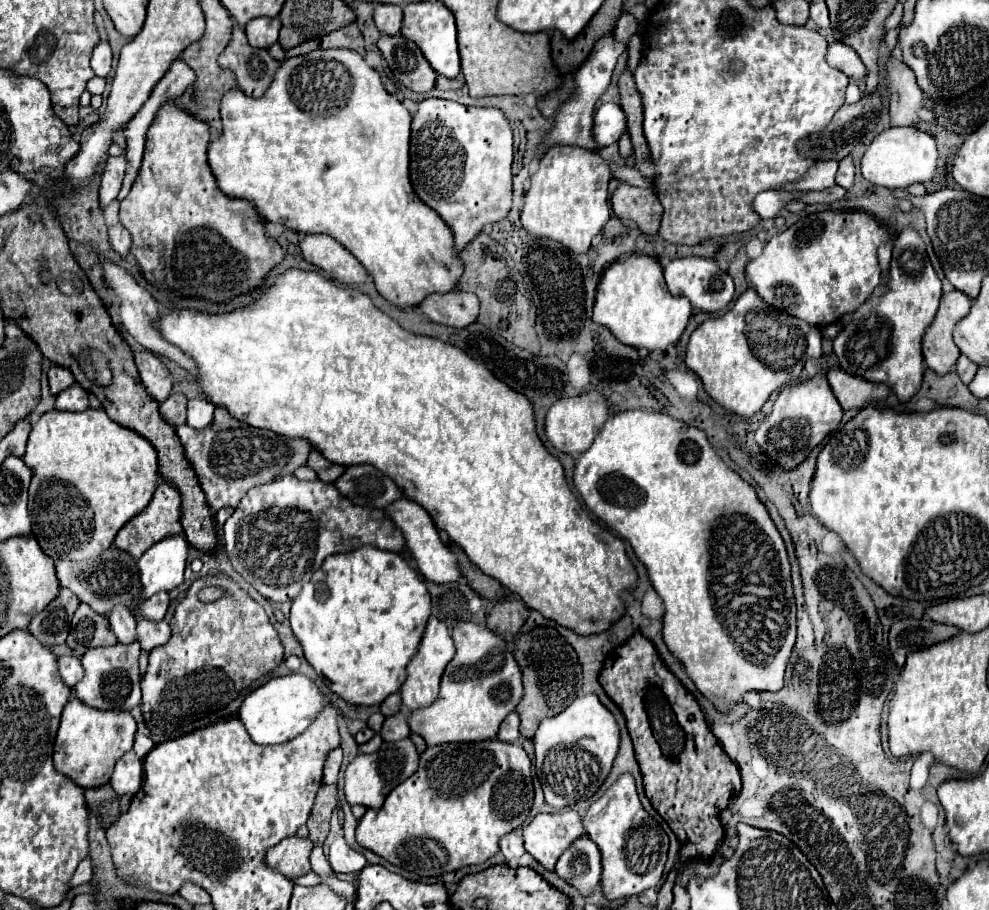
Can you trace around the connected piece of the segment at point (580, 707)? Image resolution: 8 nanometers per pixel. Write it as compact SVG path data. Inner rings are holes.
M596 694L578 696L564 712L542 720L536 736L536 774L544 788L546 802L554 808L572 806L578 800L592 798L612 770L620 744L620 730L612 712L598 700Z

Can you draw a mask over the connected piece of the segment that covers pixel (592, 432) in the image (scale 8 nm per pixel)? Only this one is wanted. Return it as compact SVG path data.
M586 392L574 398L564 398L556 404L546 414L546 436L552 442L552 446L564 454L582 454L590 448L598 432L602 430L604 422L610 416L610 408L606 402L606 396L602 392Z

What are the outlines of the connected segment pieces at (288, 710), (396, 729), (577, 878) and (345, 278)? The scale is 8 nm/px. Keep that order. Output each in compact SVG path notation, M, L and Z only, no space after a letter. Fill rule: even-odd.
M294 672L288 676L270 678L266 684L246 694L238 710L238 718L246 726L250 738L256 740L256 744L280 744L304 732L304 728L308 728L308 724L316 718L316 712L326 702L328 700L322 696L318 686L310 678Z
M398 712L398 714L388 716L388 718L384 720L384 724L382 724L380 736L382 736L386 742L396 742L396 740L402 740L402 738L408 738L408 736L410 736L410 728L408 728L406 714Z
M582 836L562 852L554 872L582 894L590 894L600 886L600 850L588 836Z
M308 234L300 240L300 248L306 262L318 266L340 284L362 284L368 278L366 268L330 236Z

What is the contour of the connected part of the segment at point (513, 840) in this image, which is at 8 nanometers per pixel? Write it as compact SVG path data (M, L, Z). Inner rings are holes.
M514 830L514 832L510 832L508 836L504 836L504 838L500 840L500 852L506 856L508 862L514 860L514 858L520 858L520 856L526 852L524 840L522 840L522 832Z

